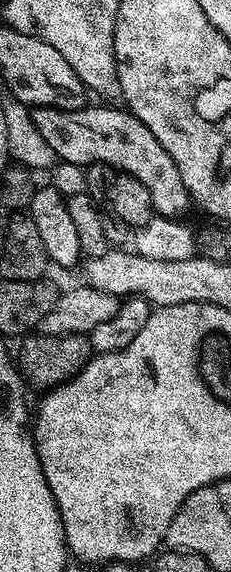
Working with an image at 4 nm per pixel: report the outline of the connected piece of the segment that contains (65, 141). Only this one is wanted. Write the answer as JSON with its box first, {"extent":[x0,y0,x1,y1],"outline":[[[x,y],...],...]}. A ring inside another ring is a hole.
{"extent":[33,107,192,217],"outline":[[[35,107],[33,114],[36,130],[44,134],[44,142],[52,146],[55,157],[61,163],[83,166],[107,164],[119,173],[136,178],[148,186],[148,194],[157,215],[185,217],[185,212],[192,208],[192,201],[190,192],[184,186],[184,178],[180,178],[180,170],[176,170],[176,162],[172,162],[168,150],[156,142],[156,134],[152,134],[152,130],[148,130],[140,118],[136,118],[129,110],[118,108]]]}

